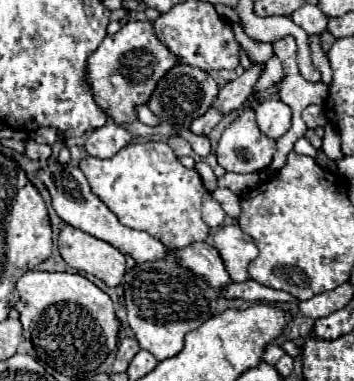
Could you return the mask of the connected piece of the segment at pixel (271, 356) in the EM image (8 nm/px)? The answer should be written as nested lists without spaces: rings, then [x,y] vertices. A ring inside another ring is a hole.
[[[271,343],[263,351],[263,361],[269,363],[269,365],[275,365],[279,361],[279,357],[283,357],[283,355],[285,355],[285,351],[277,343]]]

